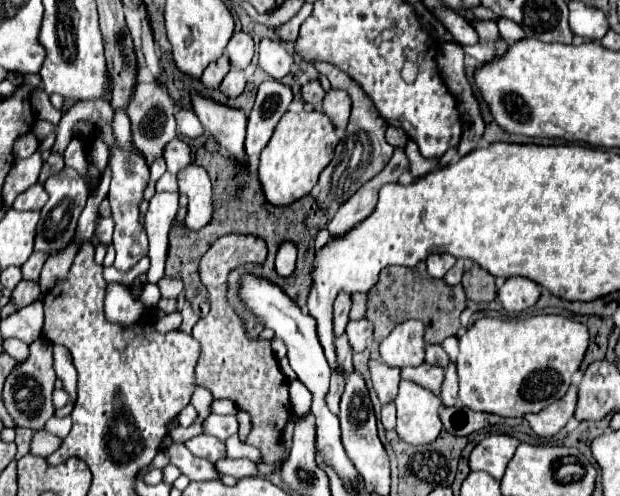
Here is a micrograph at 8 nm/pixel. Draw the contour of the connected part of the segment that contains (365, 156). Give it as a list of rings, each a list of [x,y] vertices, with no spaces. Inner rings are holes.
[[[312,62],[312,64],[320,74],[328,76],[330,84],[332,84],[332,78],[334,78],[336,84],[332,84],[332,88],[346,90],[352,98],[352,114],[350,114],[350,120],[348,120],[346,136],[338,142],[332,162],[322,170],[320,180],[314,188],[314,192],[312,192],[320,200],[320,204],[324,204],[328,208],[328,212],[332,216],[338,210],[338,206],[344,204],[344,200],[348,200],[348,196],[352,196],[364,182],[374,178],[388,164],[394,148],[384,140],[384,130],[388,128],[388,124],[382,120],[382,116],[378,116],[372,100],[364,94],[364,90],[340,68],[336,68],[328,62]]]

